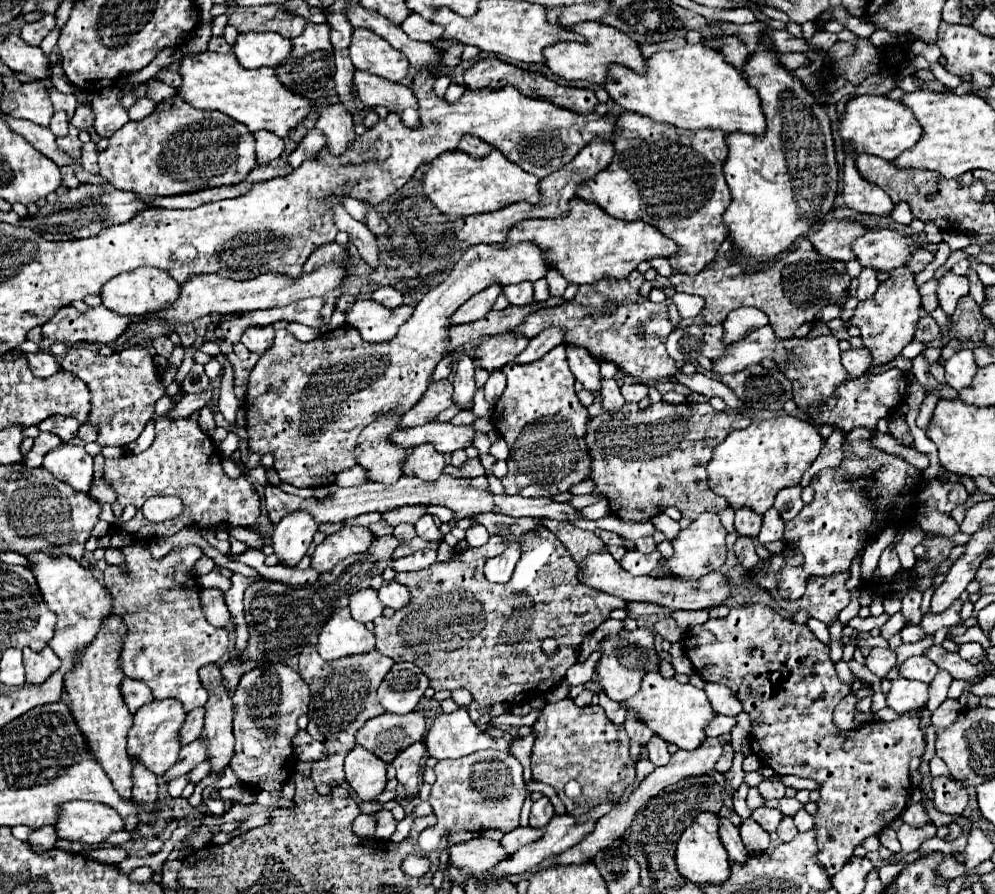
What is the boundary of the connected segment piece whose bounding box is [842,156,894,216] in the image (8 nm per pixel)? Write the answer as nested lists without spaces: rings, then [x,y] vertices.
[[[846,156],[844,162],[844,202],[848,208],[854,208],[858,212],[878,214],[878,216],[890,216],[894,210],[894,202],[880,190],[880,186],[874,186],[866,178],[860,178],[860,172],[850,156]]]

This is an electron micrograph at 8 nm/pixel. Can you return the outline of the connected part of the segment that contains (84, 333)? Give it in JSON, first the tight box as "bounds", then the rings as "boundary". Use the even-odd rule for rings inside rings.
{"bounds":[42,306,138,344],"boundary":[[[64,306],[42,324],[42,338],[64,344],[74,344],[80,340],[108,344],[116,340],[134,320],[138,320],[138,316],[122,316],[106,306],[90,308],[86,314],[72,306]]]}

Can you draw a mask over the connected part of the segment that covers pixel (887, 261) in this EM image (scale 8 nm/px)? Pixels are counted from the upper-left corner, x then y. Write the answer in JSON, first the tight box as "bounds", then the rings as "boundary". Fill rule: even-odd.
{"bounds":[852,228,922,270],"boundary":[[[892,228],[868,230],[852,246],[856,260],[860,260],[862,266],[872,266],[874,270],[892,270],[904,266],[918,248],[922,248],[922,244],[918,244],[914,236],[898,234]]]}

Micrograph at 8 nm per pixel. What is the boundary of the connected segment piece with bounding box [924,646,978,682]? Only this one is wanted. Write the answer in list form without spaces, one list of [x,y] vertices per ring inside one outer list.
[[[930,646],[924,656],[928,656],[940,670],[946,670],[952,678],[962,678],[962,680],[976,680],[976,666],[962,660],[960,654],[956,652],[946,652],[942,646]]]

